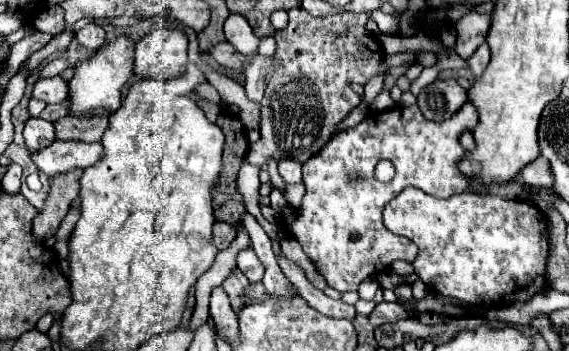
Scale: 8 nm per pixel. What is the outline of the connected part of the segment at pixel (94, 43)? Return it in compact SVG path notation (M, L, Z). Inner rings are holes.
M88 22L76 32L76 40L88 50L98 50L106 40L106 30L98 22Z

